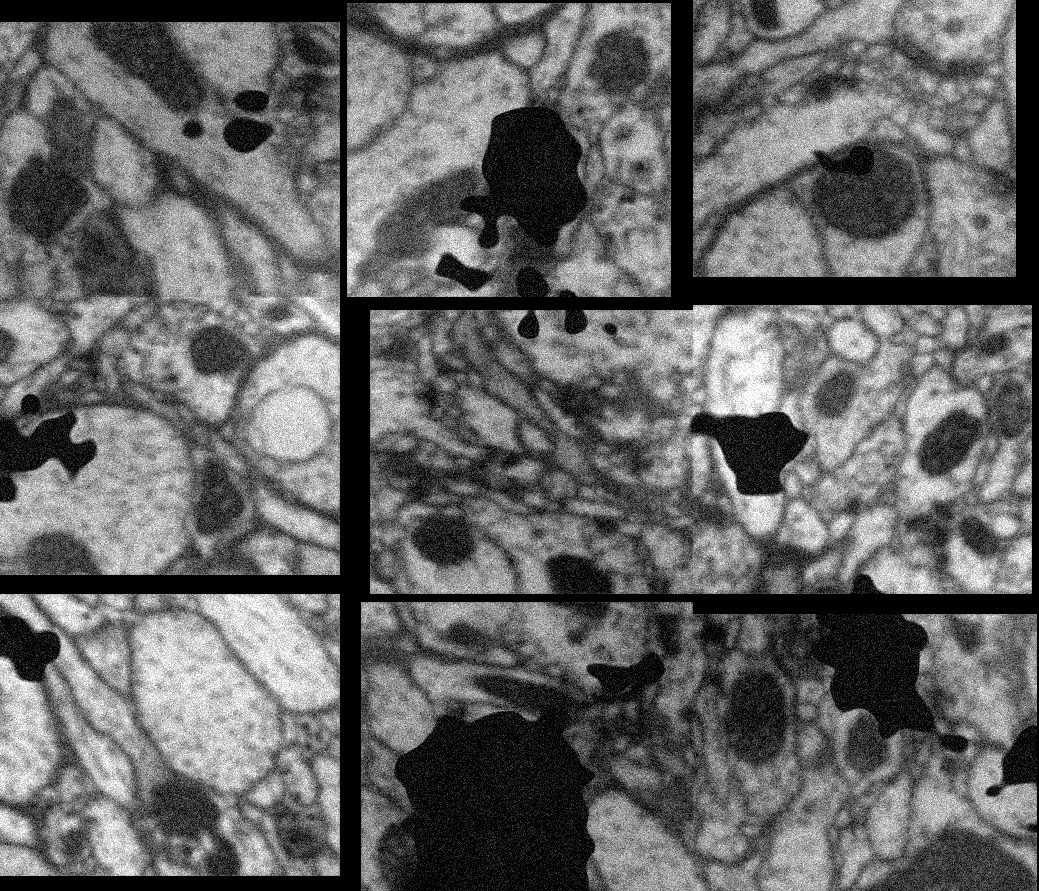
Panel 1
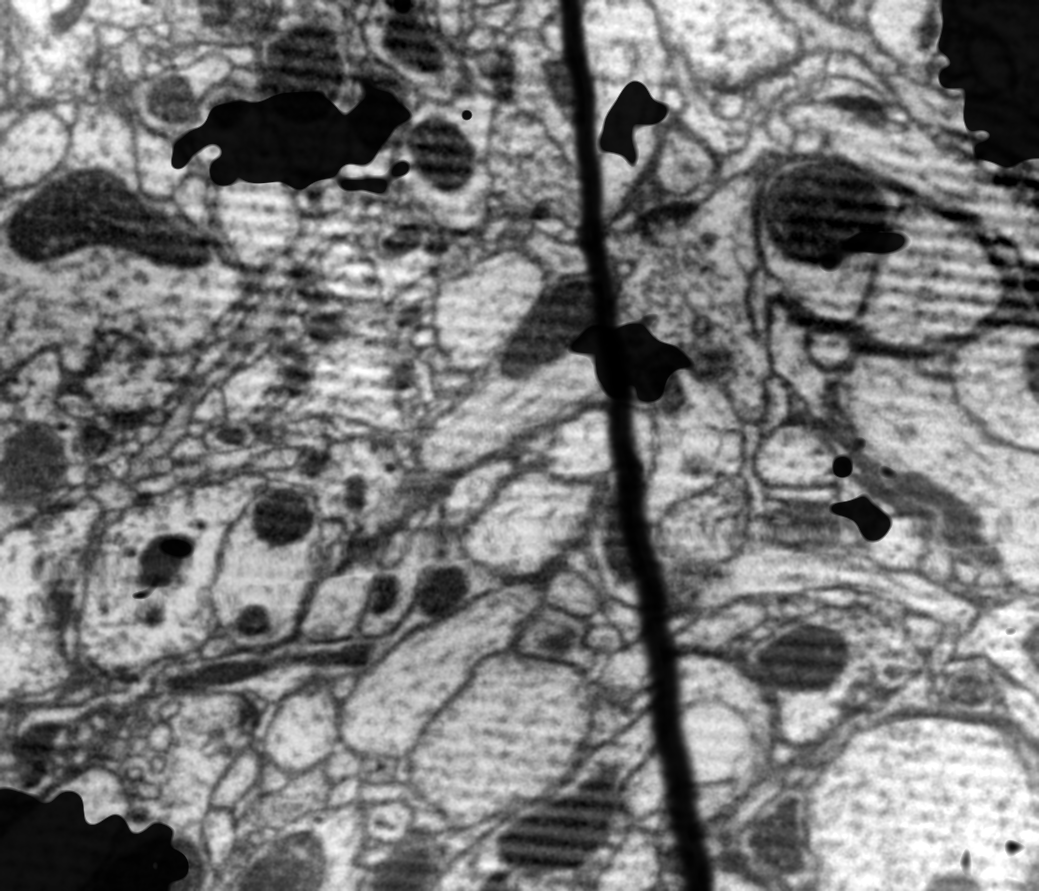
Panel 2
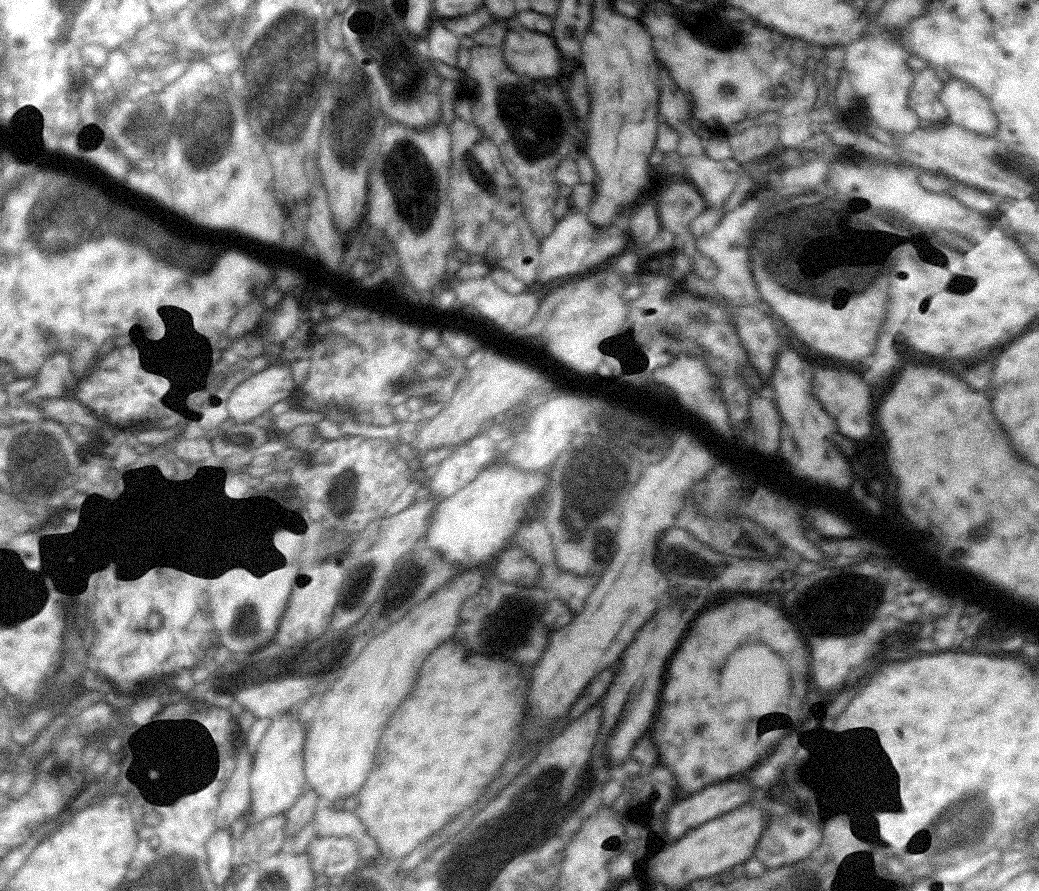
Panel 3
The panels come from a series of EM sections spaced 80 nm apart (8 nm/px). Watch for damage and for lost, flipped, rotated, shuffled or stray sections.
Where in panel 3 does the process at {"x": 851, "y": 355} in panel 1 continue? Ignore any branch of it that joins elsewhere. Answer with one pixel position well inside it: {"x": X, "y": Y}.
{"x": 531, "y": 53}

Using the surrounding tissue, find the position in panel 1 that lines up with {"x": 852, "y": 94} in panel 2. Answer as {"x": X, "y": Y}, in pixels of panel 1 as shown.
{"x": 835, "y": 76}

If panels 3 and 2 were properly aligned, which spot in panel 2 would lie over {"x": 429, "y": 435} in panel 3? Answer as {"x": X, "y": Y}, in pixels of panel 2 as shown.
{"x": 443, "y": 439}

